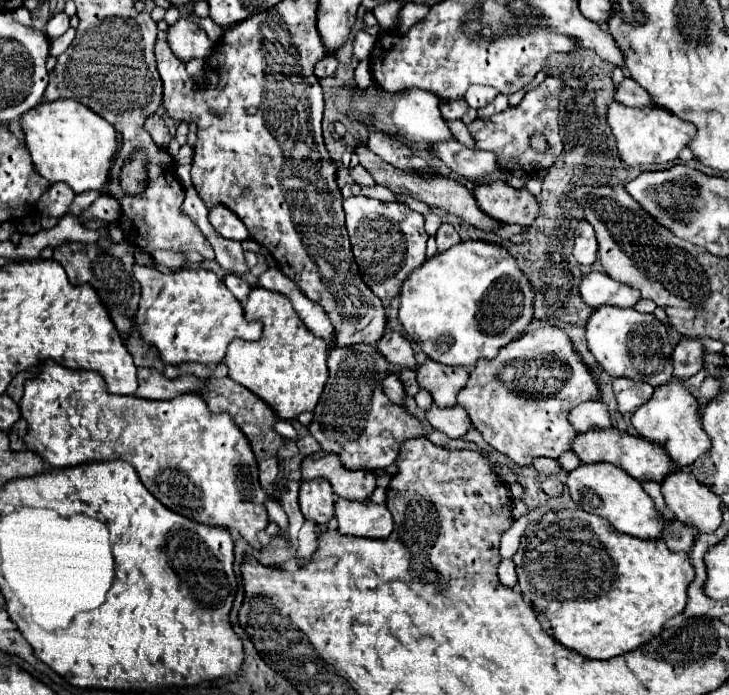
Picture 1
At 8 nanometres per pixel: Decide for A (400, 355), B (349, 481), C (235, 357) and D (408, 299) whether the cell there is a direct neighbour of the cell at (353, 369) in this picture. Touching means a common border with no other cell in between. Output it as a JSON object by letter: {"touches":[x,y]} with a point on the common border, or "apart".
{"A":{"touches":[384,358]},"B":{"touches":[345,465]},"C":{"touches":[326,380]},"D":"apart"}

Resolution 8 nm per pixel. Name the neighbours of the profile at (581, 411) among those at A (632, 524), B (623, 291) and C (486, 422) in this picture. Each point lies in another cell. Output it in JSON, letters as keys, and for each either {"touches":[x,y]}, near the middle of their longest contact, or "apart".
{"A":"apart","B":"apart","C":{"touches":[576,406]}}

